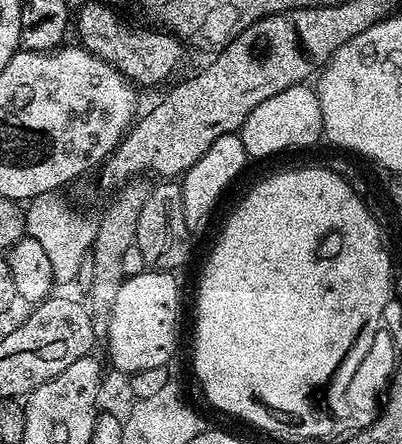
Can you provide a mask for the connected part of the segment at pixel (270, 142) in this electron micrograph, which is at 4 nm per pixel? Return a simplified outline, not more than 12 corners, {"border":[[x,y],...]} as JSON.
{"border":[[290,86],[250,110],[238,135],[252,158],[324,135],[315,87]]}

